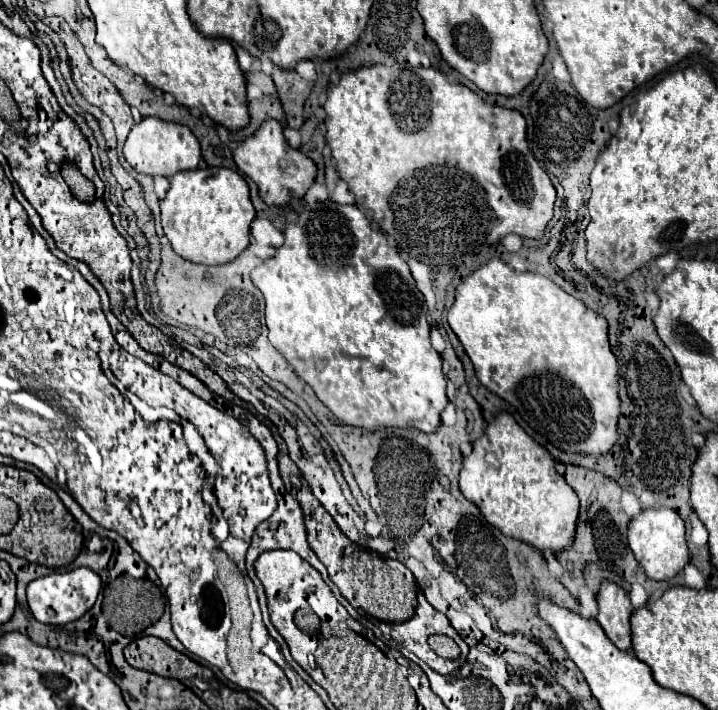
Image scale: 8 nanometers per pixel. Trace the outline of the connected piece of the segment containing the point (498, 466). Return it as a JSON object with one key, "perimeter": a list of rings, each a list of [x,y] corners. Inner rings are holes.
{"perimeter":[[[502,410],[486,424],[484,434],[462,460],[460,492],[474,502],[484,518],[510,538],[524,540],[538,550],[562,550],[572,544],[578,516],[578,496],[556,472],[550,452],[530,438],[510,412]]]}

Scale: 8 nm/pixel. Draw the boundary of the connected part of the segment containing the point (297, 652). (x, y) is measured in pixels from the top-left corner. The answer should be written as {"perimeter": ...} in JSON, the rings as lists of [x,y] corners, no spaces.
{"perimeter":[[[272,550],[272,552],[264,552],[260,554],[260,558],[256,560],[256,574],[262,580],[264,588],[266,588],[266,596],[268,596],[268,612],[272,618],[272,624],[276,626],[276,630],[282,634],[282,638],[288,642],[290,654],[292,658],[310,672],[310,662],[308,656],[314,652],[314,648],[310,646],[310,636],[302,634],[302,630],[298,630],[294,626],[294,612],[300,608],[312,608],[320,618],[326,618],[330,628],[350,628],[348,620],[350,614],[346,612],[346,608],[334,598],[332,590],[328,588],[328,584],[322,580],[320,572],[316,568],[312,568],[304,558],[300,558],[296,552],[292,550]]]}

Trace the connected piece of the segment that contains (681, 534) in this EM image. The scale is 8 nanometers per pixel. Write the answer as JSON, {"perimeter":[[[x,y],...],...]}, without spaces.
{"perimeter":[[[656,506],[642,510],[628,524],[628,546],[634,552],[640,566],[646,570],[646,576],[652,580],[668,580],[676,576],[690,560],[686,546],[686,532],[682,518],[668,506]]]}

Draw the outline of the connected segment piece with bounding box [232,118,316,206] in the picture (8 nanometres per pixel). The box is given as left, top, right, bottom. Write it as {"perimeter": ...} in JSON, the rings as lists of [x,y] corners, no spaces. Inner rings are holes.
{"perimeter":[[[272,118],[264,120],[252,136],[240,140],[232,156],[234,156],[236,166],[248,178],[252,178],[256,182],[256,186],[260,190],[260,198],[266,204],[286,206],[290,196],[302,198],[316,176],[314,162],[306,154],[302,154],[300,150],[296,150],[288,144],[288,140],[284,138],[284,132],[282,132],[282,124]]]}

